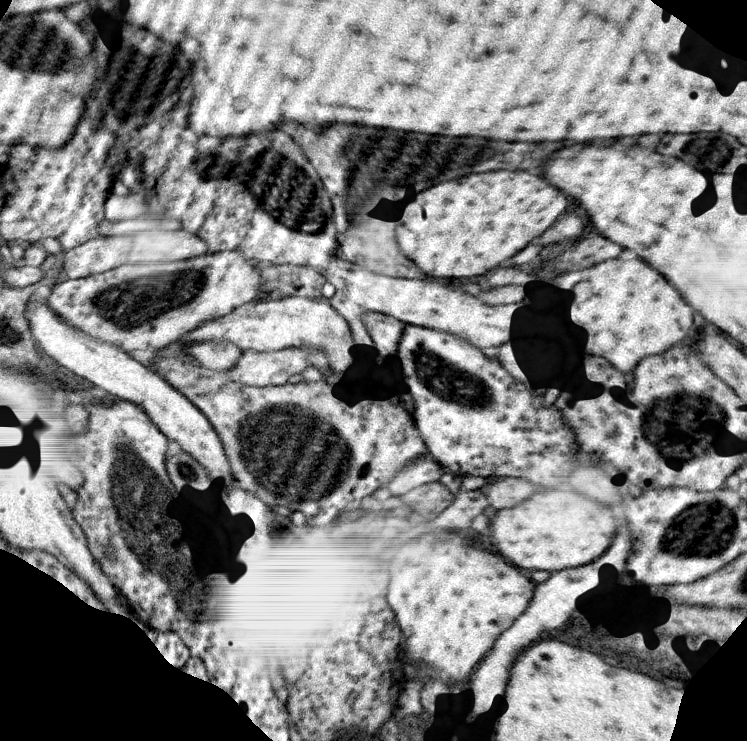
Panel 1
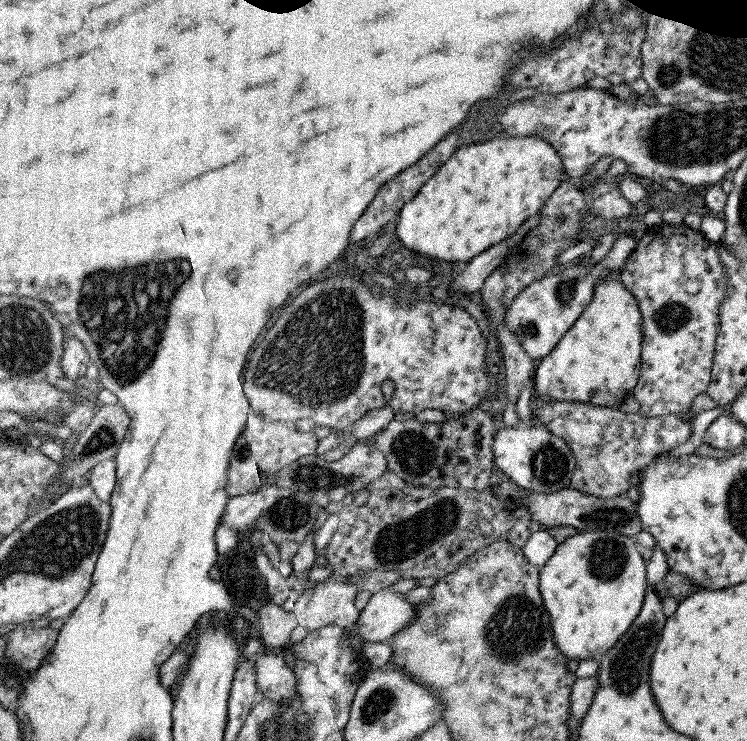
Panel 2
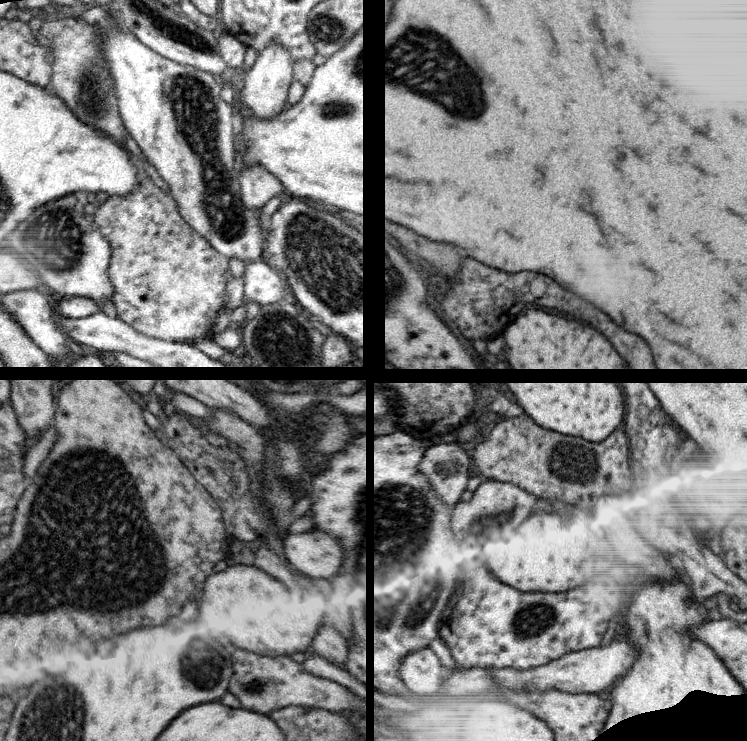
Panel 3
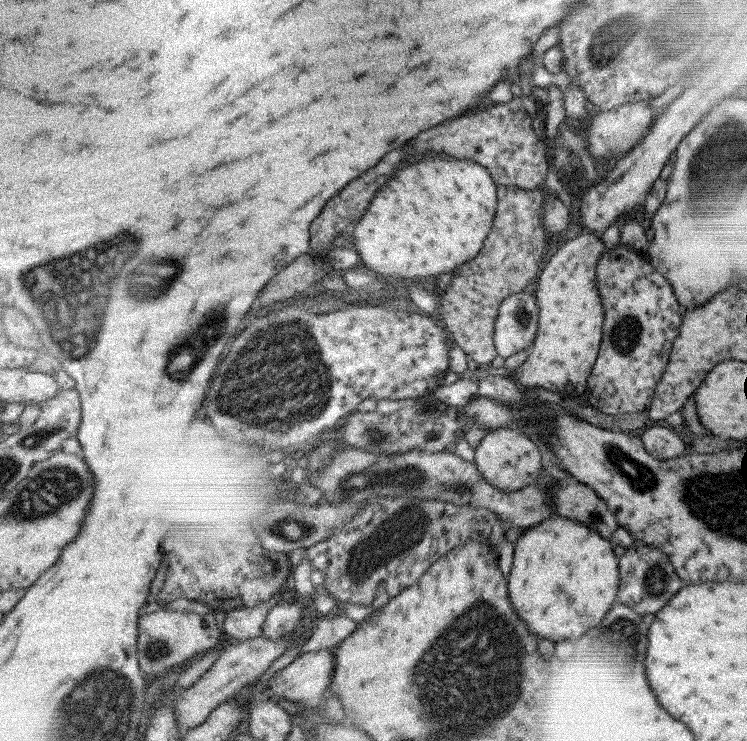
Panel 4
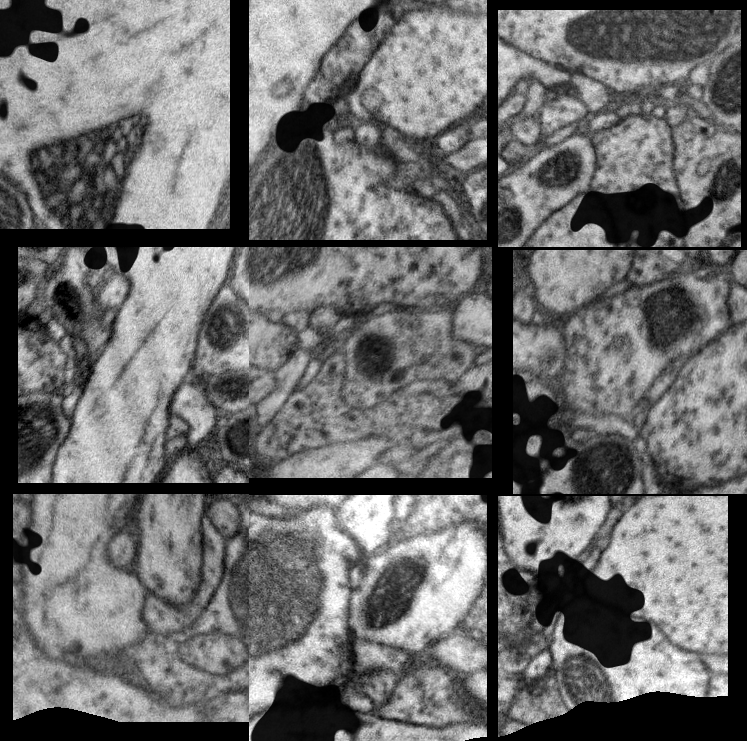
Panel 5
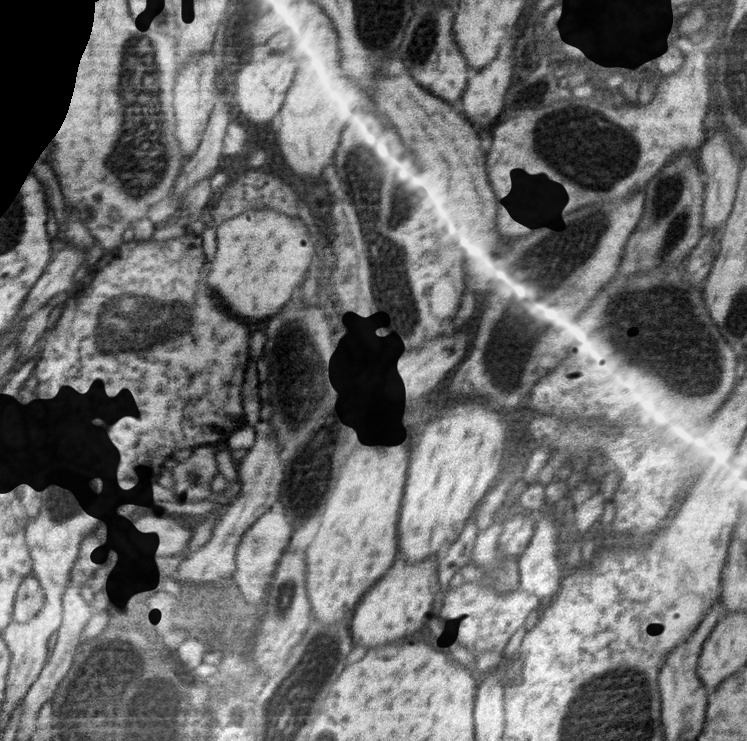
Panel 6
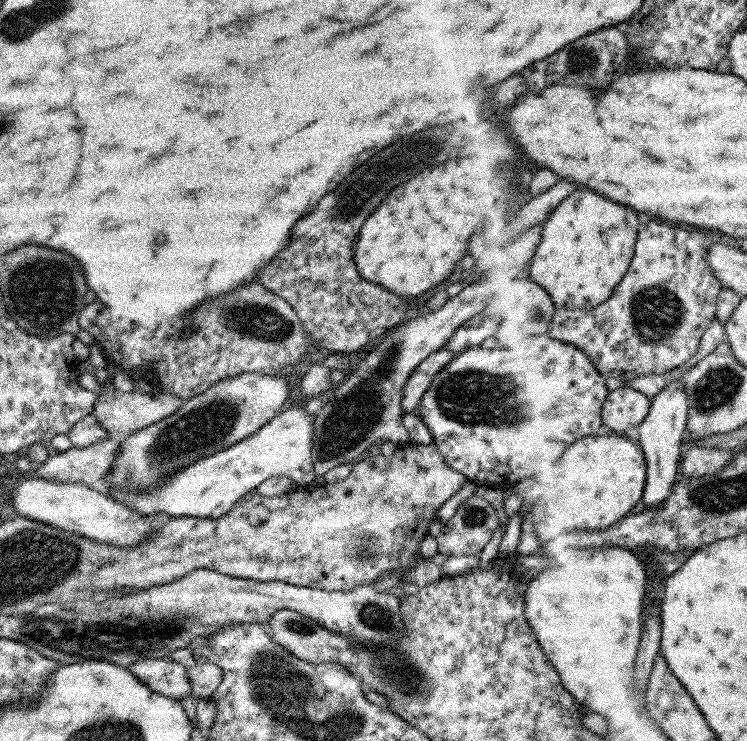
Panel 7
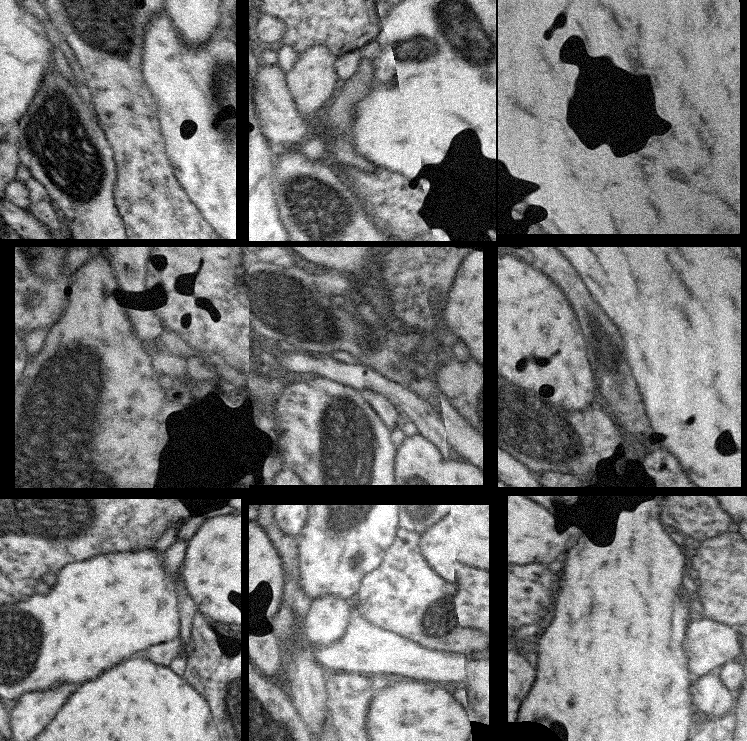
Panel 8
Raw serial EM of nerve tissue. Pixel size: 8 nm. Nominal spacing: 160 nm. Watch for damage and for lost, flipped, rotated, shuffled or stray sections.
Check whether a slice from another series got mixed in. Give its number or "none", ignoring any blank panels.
6

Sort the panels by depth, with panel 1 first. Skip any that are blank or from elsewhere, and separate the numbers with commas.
1, 7, 8, 3, 4, 2, 5

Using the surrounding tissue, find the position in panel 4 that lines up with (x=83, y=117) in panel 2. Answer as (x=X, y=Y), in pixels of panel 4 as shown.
(x=23, y=115)

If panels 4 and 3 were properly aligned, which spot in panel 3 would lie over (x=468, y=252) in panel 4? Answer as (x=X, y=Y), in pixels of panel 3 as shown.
(x=562, y=427)

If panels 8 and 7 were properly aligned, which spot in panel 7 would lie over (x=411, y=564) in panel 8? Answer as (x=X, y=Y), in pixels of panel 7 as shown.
(x=594, y=322)

